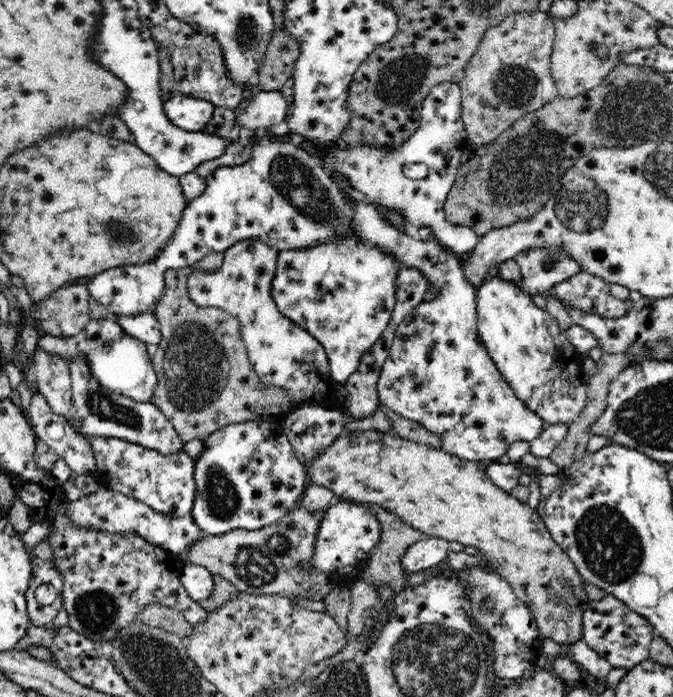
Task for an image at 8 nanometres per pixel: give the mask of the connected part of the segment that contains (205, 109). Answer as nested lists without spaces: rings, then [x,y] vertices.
[[[174,94],[163,102],[167,118],[183,131],[205,130],[214,116],[216,105],[210,101],[184,94]]]

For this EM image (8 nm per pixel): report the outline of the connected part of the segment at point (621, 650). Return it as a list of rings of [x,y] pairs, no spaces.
[[[607,594],[598,602],[591,602],[582,616],[584,625],[582,641],[594,652],[606,659],[614,668],[634,668],[648,660],[652,639],[656,636],[654,627],[624,602]]]

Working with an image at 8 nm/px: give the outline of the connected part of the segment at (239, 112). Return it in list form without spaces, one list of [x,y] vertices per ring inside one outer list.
[[[280,90],[254,93],[243,107],[236,110],[236,123],[244,133],[267,129],[287,119],[288,106]]]

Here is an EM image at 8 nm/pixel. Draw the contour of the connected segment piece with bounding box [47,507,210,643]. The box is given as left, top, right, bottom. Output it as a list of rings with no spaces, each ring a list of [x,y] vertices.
[[[58,508],[50,520],[51,535],[47,544],[53,554],[53,566],[63,578],[63,609],[68,612],[69,625],[76,632],[84,634],[98,642],[110,642],[121,628],[126,628],[132,621],[137,620],[137,614],[148,604],[160,604],[174,608],[184,615],[192,625],[206,620],[210,611],[206,610],[189,598],[181,583],[182,570],[185,563],[179,554],[173,554],[160,545],[150,544],[136,531],[112,532],[104,529],[78,527],[72,524],[67,509]]]

